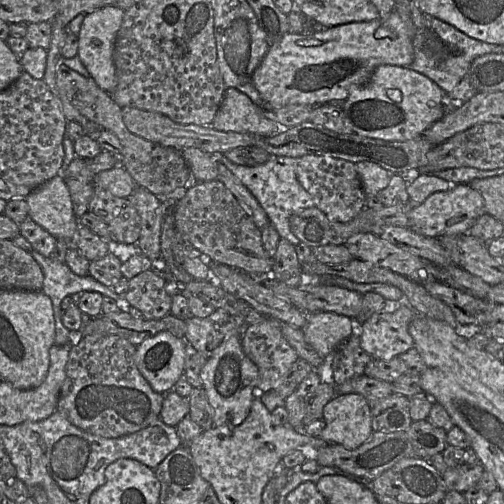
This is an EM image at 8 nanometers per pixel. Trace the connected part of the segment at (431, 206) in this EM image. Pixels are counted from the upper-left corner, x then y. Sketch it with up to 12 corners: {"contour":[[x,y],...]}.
{"contour":[[453,184],[415,204],[408,228],[430,238],[468,233],[482,195]]}

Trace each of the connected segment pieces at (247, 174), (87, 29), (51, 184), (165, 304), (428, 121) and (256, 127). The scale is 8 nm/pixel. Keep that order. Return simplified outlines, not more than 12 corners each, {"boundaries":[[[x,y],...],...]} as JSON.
{"boundaries":[[[216,155],[255,197],[301,266],[317,261],[290,217],[314,207],[297,179],[298,158],[247,166]],[[124,12],[86,14],[77,57],[109,94],[117,85],[114,45]],[[62,175],[25,199],[28,216],[70,248],[80,224]],[[156,269],[129,279],[123,296],[146,320],[171,313],[172,296]],[[378,66],[337,106],[354,133],[423,136],[449,97],[410,67]],[[228,88],[210,127],[261,138],[285,127],[262,115],[244,93]]]}

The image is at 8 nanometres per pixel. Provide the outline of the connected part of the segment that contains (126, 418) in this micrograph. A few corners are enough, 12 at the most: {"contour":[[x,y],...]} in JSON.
{"contour":[[118,335],[72,340],[56,411],[105,438],[159,418],[164,397]]}

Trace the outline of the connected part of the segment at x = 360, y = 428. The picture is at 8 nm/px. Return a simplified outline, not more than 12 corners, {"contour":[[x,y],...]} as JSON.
{"contour":[[336,393],[323,409],[326,445],[356,449],[373,433],[361,394]]}

